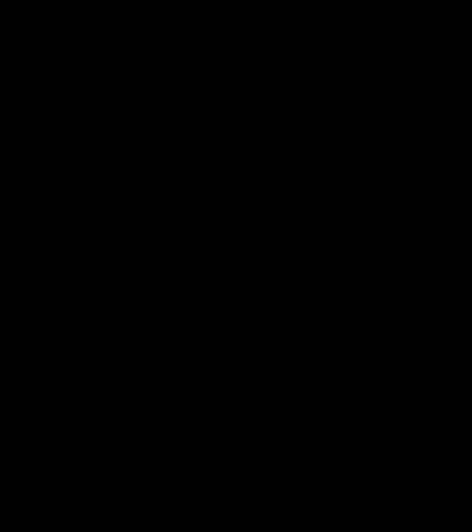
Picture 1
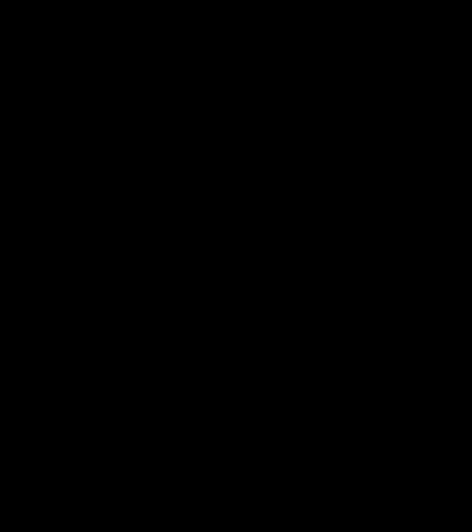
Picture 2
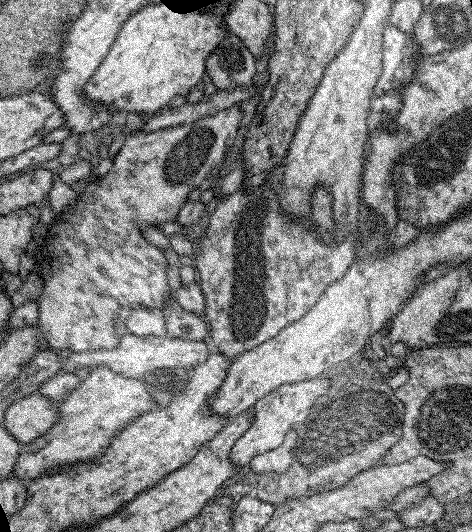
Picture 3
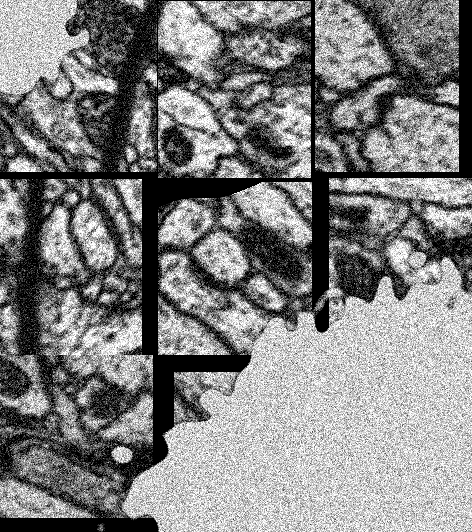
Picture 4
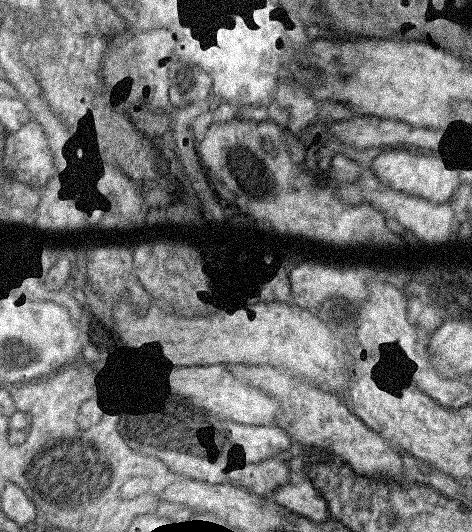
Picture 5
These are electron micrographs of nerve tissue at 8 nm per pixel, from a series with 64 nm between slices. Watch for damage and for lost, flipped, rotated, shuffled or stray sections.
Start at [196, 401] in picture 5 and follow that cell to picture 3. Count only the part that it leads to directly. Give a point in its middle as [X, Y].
[284, 409]

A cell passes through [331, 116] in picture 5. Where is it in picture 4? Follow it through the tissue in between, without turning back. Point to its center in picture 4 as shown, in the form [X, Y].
[328, 96]

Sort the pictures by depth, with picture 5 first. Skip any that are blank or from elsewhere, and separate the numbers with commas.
5, 4, 3

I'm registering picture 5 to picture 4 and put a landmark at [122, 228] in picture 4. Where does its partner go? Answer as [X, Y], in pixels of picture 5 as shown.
[412, 139]

